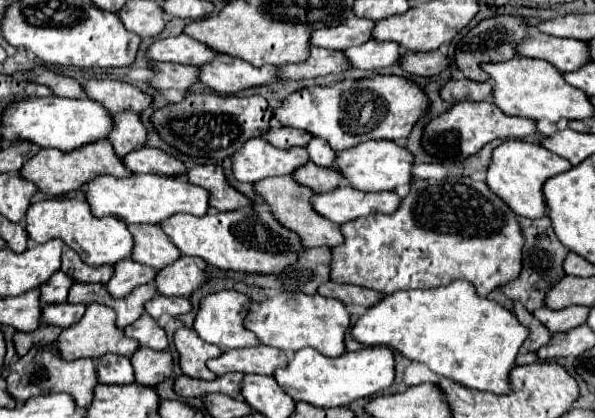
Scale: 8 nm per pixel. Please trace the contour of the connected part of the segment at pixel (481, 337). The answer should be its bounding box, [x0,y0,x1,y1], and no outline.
[352,280,528,394]

